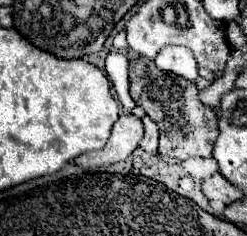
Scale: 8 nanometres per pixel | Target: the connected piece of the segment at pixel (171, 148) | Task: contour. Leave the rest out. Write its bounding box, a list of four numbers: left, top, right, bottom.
[129,58,219,160]

